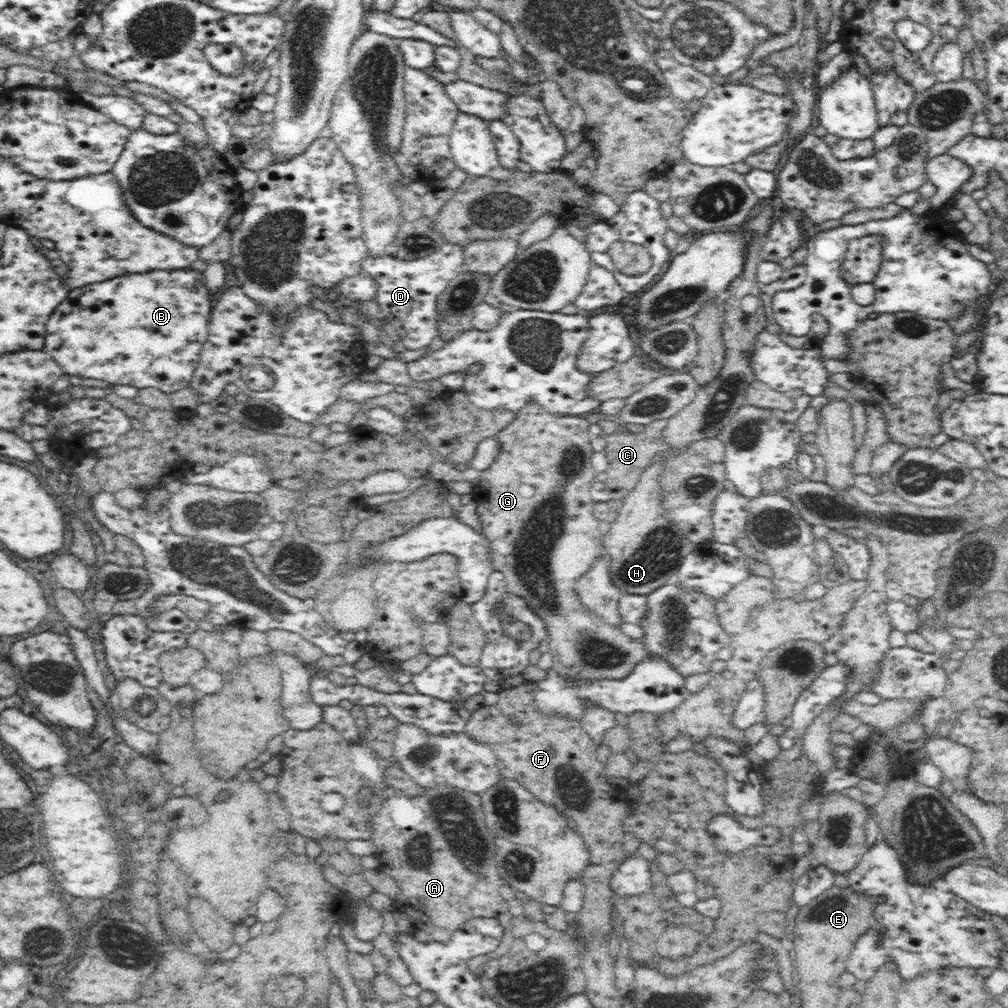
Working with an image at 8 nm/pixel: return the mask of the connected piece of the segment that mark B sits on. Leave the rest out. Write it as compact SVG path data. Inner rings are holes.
M192 269L130 273L88 284L72 289L50 315L42 350L68 375L97 378L114 386L152 387L166 393L176 392L188 387L195 373L203 344L209 336L209 314L215 299L206 287L203 273Z

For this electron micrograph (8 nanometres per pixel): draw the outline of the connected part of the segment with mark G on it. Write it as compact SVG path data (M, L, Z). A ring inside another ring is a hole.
M539 404L525 405L516 414L514 420L507 425L504 430L498 431L496 436L497 440L501 443L500 452L497 454L493 463L487 468L486 472L482 471L481 476L475 482L475 487L472 496L478 502L477 513L479 517L479 522L483 529L483 536L488 540L490 546L493 550L493 567L495 571L500 571L504 575L504 580L507 584L506 590L514 595L518 595L526 599L528 606L534 609L536 613L543 618L544 623L547 625L548 634L550 638L556 638L558 644L578 644L580 640L578 638L594 638L598 641L602 639L603 636L603 621L598 617L596 612L592 612L588 609L588 634L586 636L568 636L568 632L554 632L554 628L558 624L564 624L566 616L570 614L580 614L582 606L578 608L572 608L570 602L564 602L560 600L560 596L566 596L566 594L560 594L564 592L564 588L560 586L562 580L566 580L576 596L578 596L578 591L576 591L576 586L578 586L578 580L586 574L587 570L599 560L600 554L604 553L603 549L603 538L602 532L599 532L599 521L594 518L594 501L591 500L591 488L595 484L596 470L591 466L591 456L593 453L592 447L590 446L591 438L588 435L589 423L585 418L579 416L554 416L554 413L546 412L540 408Z

